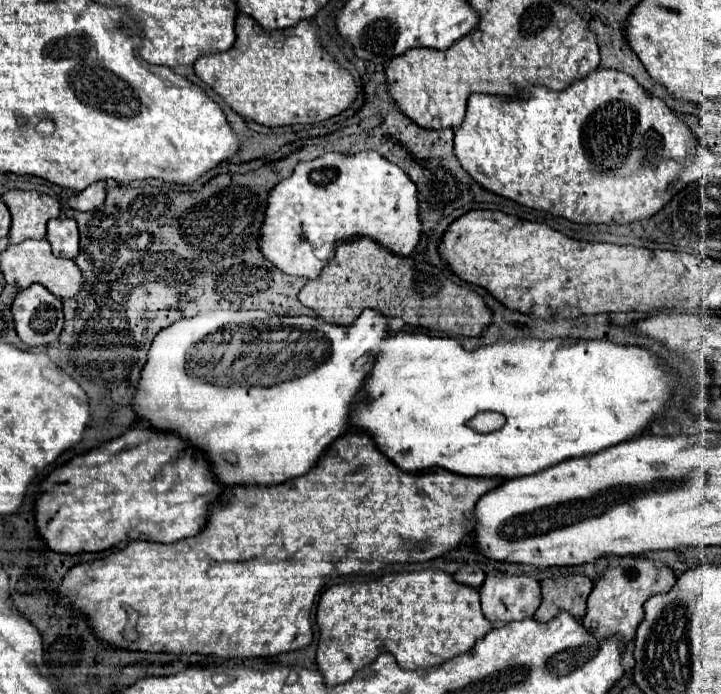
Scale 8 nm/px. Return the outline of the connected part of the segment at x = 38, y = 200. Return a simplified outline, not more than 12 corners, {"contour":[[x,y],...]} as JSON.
{"contour":[[8,190],[10,244],[44,238],[48,220],[60,214],[52,196]]}

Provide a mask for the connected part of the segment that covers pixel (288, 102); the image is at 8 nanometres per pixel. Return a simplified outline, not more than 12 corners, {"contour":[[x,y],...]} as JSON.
{"contour":[[238,14],[194,72],[262,126],[322,122],[358,94],[302,20]]}

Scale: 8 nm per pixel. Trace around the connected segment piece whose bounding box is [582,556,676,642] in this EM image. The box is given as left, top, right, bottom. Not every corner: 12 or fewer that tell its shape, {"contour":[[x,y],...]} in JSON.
{"contour":[[622,556],[588,596],[582,624],[634,638],[644,602],[668,592],[670,566]]}

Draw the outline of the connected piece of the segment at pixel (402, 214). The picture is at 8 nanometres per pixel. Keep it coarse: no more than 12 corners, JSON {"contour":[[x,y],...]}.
{"contour":[[378,152],[302,162],[260,250],[318,278],[342,240],[420,242],[418,190]]}

